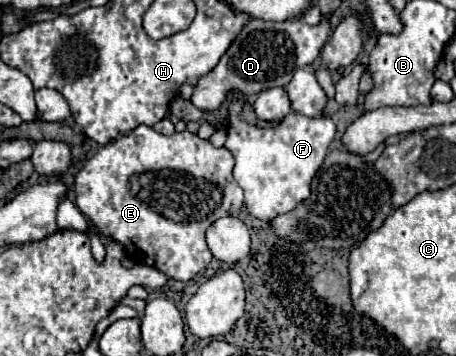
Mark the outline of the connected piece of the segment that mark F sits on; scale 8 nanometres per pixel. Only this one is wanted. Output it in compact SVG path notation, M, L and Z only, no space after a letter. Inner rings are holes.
M234 93L228 109L228 137L224 147L234 155L234 179L244 189L244 205L252 217L268 221L276 215L288 213L300 201L310 197L310 183L320 169L328 145L336 135L336 125L330 117L306 117L290 113L282 119L282 125L274 129L262 129L242 121L244 101Z

